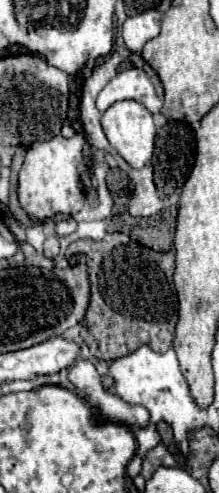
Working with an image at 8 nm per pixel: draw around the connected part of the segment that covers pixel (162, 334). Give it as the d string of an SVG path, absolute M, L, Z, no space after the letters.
M122 233L106 235L102 241L82 239L82 241L76 241L74 247L78 249L78 253L86 255L88 277L90 277L90 305L80 323L80 335L90 347L90 353L100 361L114 361L118 357L130 355L142 345L148 345L152 347L152 351L160 351L160 353L168 351L172 347L174 327L178 321L178 299L172 283L174 251L158 253L148 247L140 247L134 241L126 245L126 235Z

